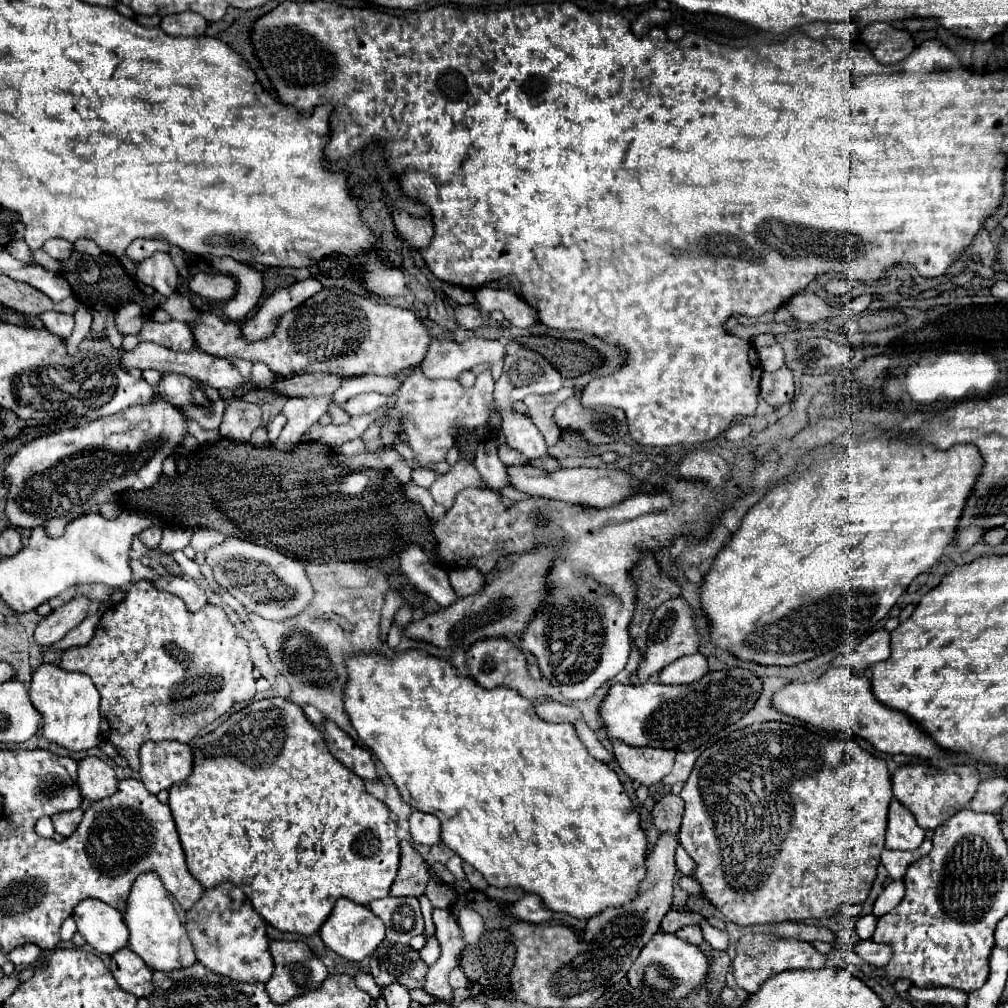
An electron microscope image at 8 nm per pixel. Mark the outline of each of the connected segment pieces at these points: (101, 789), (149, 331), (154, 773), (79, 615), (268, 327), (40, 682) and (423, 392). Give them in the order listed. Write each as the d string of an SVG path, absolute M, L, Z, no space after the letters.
M84 758L78 764L78 788L84 800L102 800L116 792L118 780L106 762L100 758Z
M148 320L144 324L144 330L138 336L128 336L128 334L122 336L122 350L134 350L136 344L140 344L142 340L162 344L176 352L196 348L196 340L192 338L192 326L186 322L178 322L178 320L170 320L166 324Z
M166 740L166 742L146 742L140 748L140 778L144 782L144 786L152 792L158 794L160 790L168 790L172 784L186 780L192 774L192 766L194 766L194 756L192 756L192 748L188 744L176 742L176 740Z
M78 596L66 602L64 606L60 606L58 610L54 610L52 614L48 614L38 622L34 630L34 642L38 646L56 644L68 634L68 630L76 628L88 616L88 608L90 608L90 598L86 596Z
M306 278L306 280L300 280L300 282L294 282L288 288L276 290L274 294L270 294L264 300L264 304L254 314L254 318L246 320L240 326L242 336L250 342L268 338L274 332L274 328L276 328L276 324L278 324L278 320L282 318L284 312L300 306L304 300L312 298L320 290L322 290L322 282L316 280L316 278Z
M42 664L32 674L30 698L42 714L42 736L66 750L90 750L100 744L100 692L80 672L66 672L54 664Z
M490 370L482 372L472 388L462 388L458 380L428 380L424 378L422 372L416 372L392 396L382 396L376 392L360 394L344 402L342 410L348 416L378 414L374 418L378 426L384 426L384 422L390 418L400 418L398 434L404 436L414 456L420 462L436 462L446 458L446 452L455 445L457 434L461 429L472 431L487 426L490 414L492 412L498 414L492 394L494 394L494 378Z

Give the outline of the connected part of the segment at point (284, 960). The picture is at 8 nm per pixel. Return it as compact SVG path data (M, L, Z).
M270 942L270 952L276 968L270 982L266 984L266 992L274 1004L284 1004L300 994L318 990L324 978L328 978L328 968L314 952L310 952L310 948L304 942Z

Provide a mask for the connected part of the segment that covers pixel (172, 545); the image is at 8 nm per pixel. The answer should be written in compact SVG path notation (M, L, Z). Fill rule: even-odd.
M166 528L164 530L164 536L162 536L162 550L172 554L174 550L182 550L190 538L188 538L188 530L186 528L178 528L178 530L172 530L172 528Z

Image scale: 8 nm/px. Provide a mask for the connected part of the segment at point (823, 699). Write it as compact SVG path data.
M846 666L830 668L820 678L810 682L790 682L770 698L770 704L782 714L798 718L830 734L842 732L849 737L864 738L876 750L886 754L908 754L916 758L934 758L934 756L946 754L906 714L876 702L870 690L870 680L854 674Z

